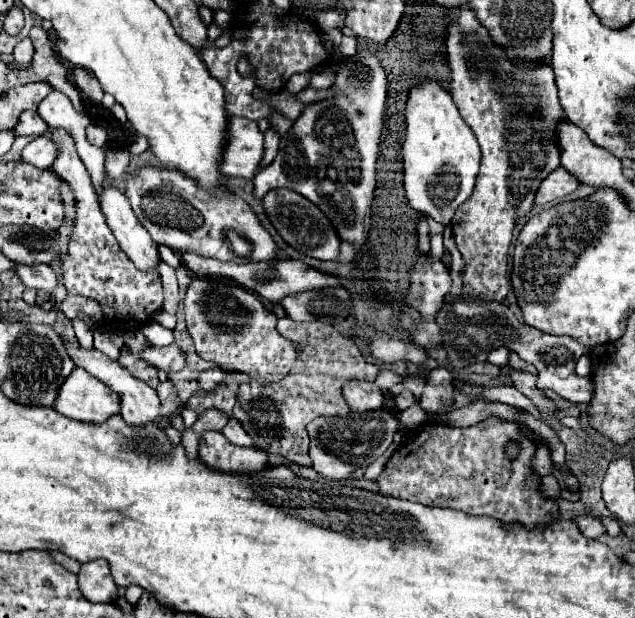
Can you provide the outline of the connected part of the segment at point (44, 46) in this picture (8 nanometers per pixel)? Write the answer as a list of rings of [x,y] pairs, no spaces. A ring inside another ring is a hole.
[[[34,26],[30,30],[30,38],[34,42],[34,58],[32,58],[32,66],[22,72],[22,84],[46,80],[56,90],[68,94],[70,100],[74,102],[76,110],[82,110],[80,92],[78,92],[76,86],[72,86],[68,82],[68,78],[66,78],[66,66],[60,62],[60,58],[56,56],[52,49],[48,33],[43,28],[36,28]]]

